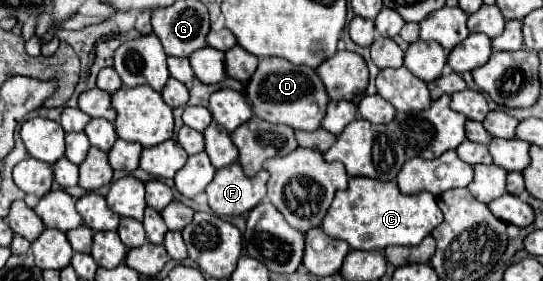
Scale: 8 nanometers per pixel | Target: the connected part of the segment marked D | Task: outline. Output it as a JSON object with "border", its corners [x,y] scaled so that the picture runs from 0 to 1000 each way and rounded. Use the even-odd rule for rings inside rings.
{"border":[[[488,203],[477,217],[473,253],[455,295],[451,345],[477,423],[488,423],[495,438],[521,438],[554,466],[587,459],[606,367],[599,302],[580,246],[565,231],[540,231],[517,203]]]}

